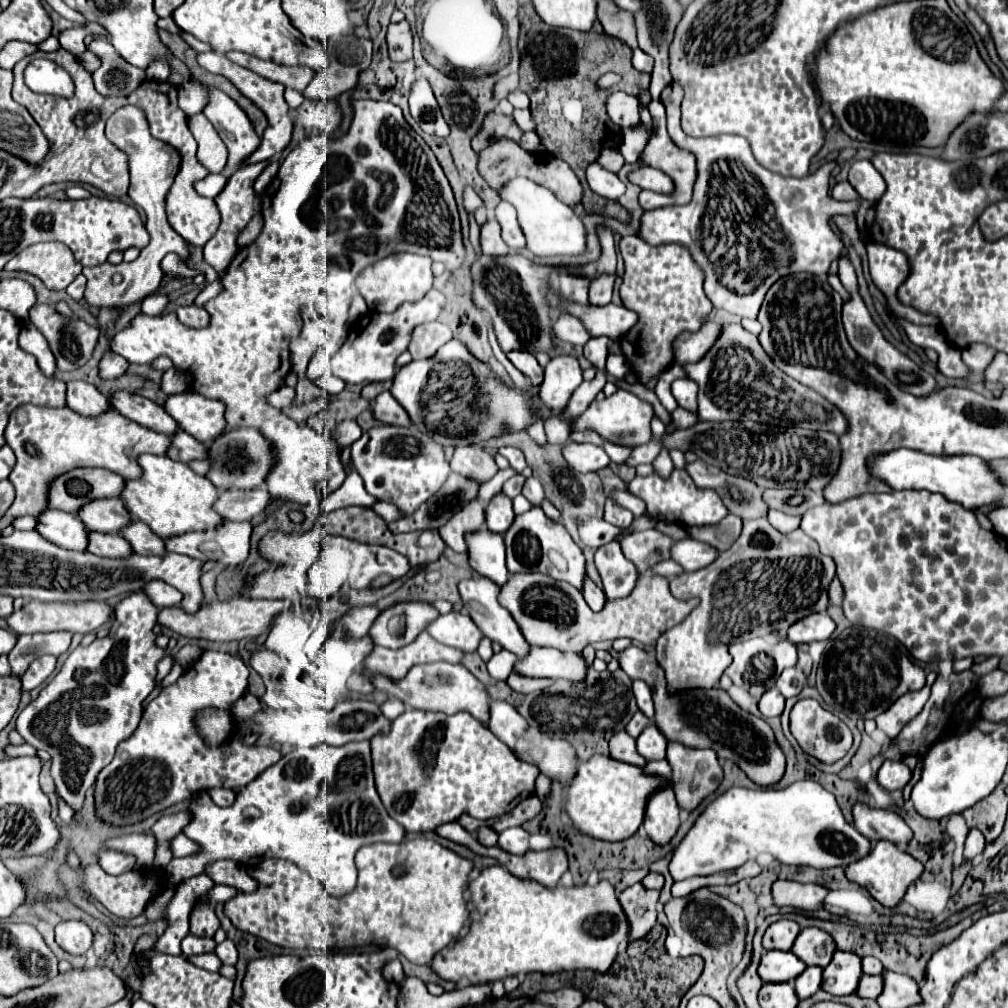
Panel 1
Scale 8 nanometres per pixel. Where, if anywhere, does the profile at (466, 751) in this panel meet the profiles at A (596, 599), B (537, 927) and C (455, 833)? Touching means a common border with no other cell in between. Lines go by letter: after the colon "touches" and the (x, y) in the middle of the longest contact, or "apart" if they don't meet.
A: apart
B: apart
C: touches (445, 823)

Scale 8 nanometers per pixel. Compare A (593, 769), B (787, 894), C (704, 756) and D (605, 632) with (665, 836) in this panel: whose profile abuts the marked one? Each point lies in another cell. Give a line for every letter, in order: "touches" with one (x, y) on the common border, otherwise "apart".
A: touches (649, 798)
B: apart
C: touches (675, 799)
D: apart

